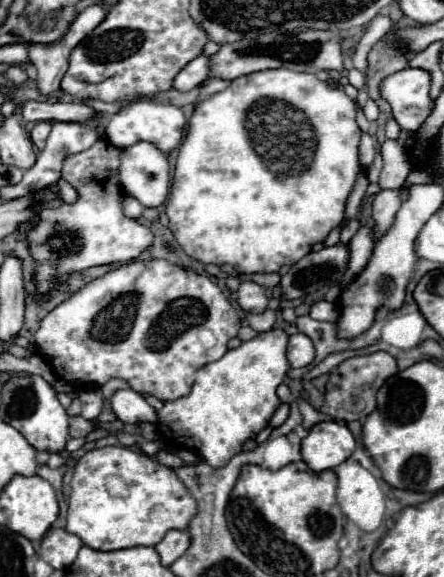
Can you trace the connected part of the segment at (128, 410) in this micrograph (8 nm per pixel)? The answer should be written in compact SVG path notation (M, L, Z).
M118 390L112 398L112 410L126 424L158 424L158 412L132 390Z

